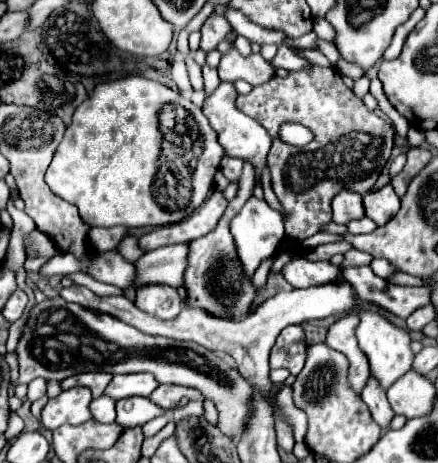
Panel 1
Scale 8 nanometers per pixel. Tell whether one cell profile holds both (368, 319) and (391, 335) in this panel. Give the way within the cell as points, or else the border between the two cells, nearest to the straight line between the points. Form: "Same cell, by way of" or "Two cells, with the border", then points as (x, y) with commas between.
Same cell, by way of (379, 335)

